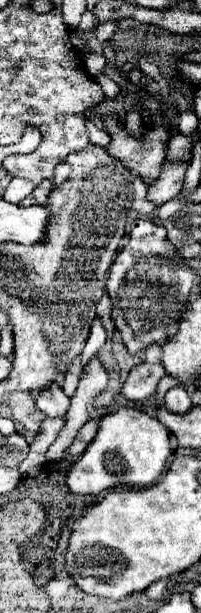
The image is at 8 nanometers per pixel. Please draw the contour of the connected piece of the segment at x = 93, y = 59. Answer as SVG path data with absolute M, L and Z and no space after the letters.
M89 52L89 54L85 56L85 66L87 66L87 72L89 72L91 76L99 76L99 74L103 74L105 64L107 64L107 58L105 58L103 54Z

